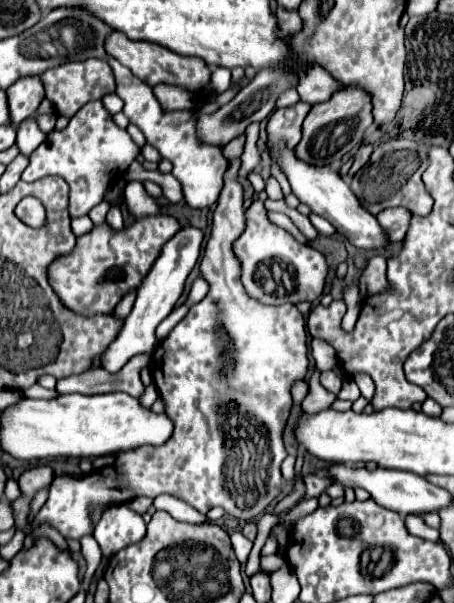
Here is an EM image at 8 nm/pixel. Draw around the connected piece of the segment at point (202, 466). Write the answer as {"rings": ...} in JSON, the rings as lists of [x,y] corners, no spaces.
{"rings":[[[232,159],[224,175],[224,189],[216,203],[212,217],[212,235],[206,245],[200,273],[210,283],[208,295],[190,307],[186,317],[168,333],[164,341],[152,353],[150,375],[158,389],[158,395],[164,401],[164,413],[174,423],[174,433],[168,443],[160,447],[136,447],[116,455],[112,467],[74,479],[68,475],[58,475],[52,481],[50,497],[46,505],[36,515],[34,527],[48,521],[64,537],[80,539],[92,535],[92,521],[88,517],[88,505],[116,505],[128,503],[134,497],[158,497],[160,493],[174,495],[200,513],[208,513],[212,507],[222,507],[226,515],[252,521],[262,515],[268,505],[282,493],[282,473],[280,463],[286,457],[282,431],[292,407],[290,387],[296,379],[304,379],[308,371],[308,335],[304,317],[292,305],[268,307],[258,299],[252,299],[240,283],[240,261],[232,251],[232,243],[242,235],[246,227],[244,207],[242,207],[242,187],[238,183],[240,159]]]}

